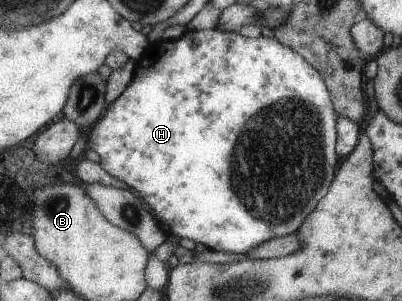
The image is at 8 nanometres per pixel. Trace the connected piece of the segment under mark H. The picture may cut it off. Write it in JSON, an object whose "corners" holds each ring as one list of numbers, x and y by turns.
{"corners":[[220,29,186,30,180,39,150,43,144,57,137,61,136,72,126,90,113,103,108,104,103,116,89,130,88,146,100,156,99,164,108,175,115,177,117,184,142,194,167,234,180,240,190,239,212,251,231,252,238,257,245,257,250,250,272,238,297,233,305,219,329,193,338,164,338,156,334,152,337,112,334,112,332,102,332,94,321,72,306,62,292,47,286,47,275,38,249,38]]}

